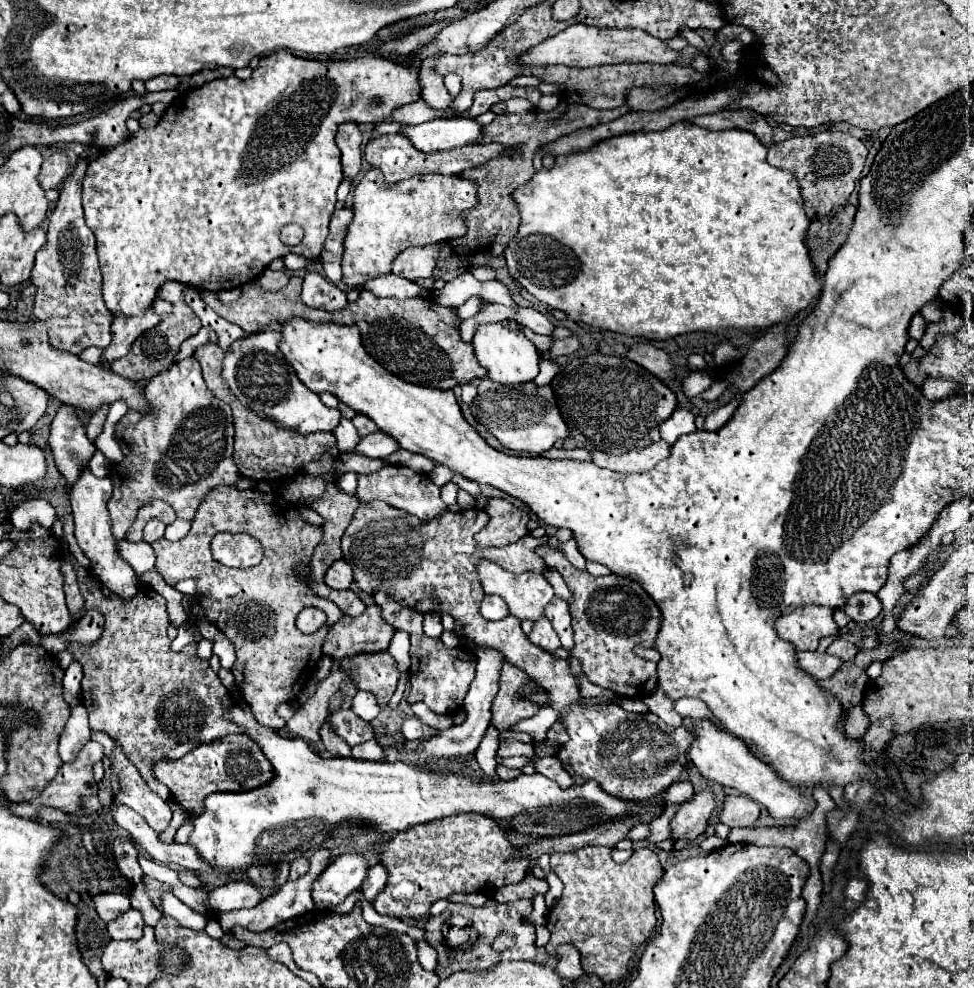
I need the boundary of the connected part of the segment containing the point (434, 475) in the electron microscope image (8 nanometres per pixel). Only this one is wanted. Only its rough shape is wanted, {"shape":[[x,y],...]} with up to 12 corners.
{"shape":[[435,465],[429,473],[437,487],[443,487],[453,477],[445,465]]}

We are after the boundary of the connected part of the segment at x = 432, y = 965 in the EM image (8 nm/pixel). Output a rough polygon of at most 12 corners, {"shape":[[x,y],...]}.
{"shape":[[417,940],[417,959],[423,969],[437,967],[436,951],[425,940]]}

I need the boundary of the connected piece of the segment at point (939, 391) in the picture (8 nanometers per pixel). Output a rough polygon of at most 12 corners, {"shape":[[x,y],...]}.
{"shape":[[925,379],[921,389],[931,401],[957,391],[953,381]]}

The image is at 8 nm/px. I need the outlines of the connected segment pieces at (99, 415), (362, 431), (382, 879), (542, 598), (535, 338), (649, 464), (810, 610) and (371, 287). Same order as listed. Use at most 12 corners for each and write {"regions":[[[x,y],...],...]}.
{"regions":[[[109,405],[93,413],[89,421],[89,441],[103,431]],[[355,415],[353,425],[359,437],[377,431],[369,417]],[[381,863],[369,869],[361,893],[369,903],[387,883]],[[479,563],[487,595],[501,595],[511,615],[539,621],[555,597],[541,573],[503,573]],[[525,329],[525,335],[537,345],[537,349],[545,355],[551,347],[551,337],[539,337],[533,331]],[[661,439],[619,457],[591,451],[591,461],[617,473],[643,473],[669,457]],[[797,607],[773,627],[797,651],[839,631],[829,607]],[[390,273],[364,288],[377,297],[430,297],[417,283]]]}

